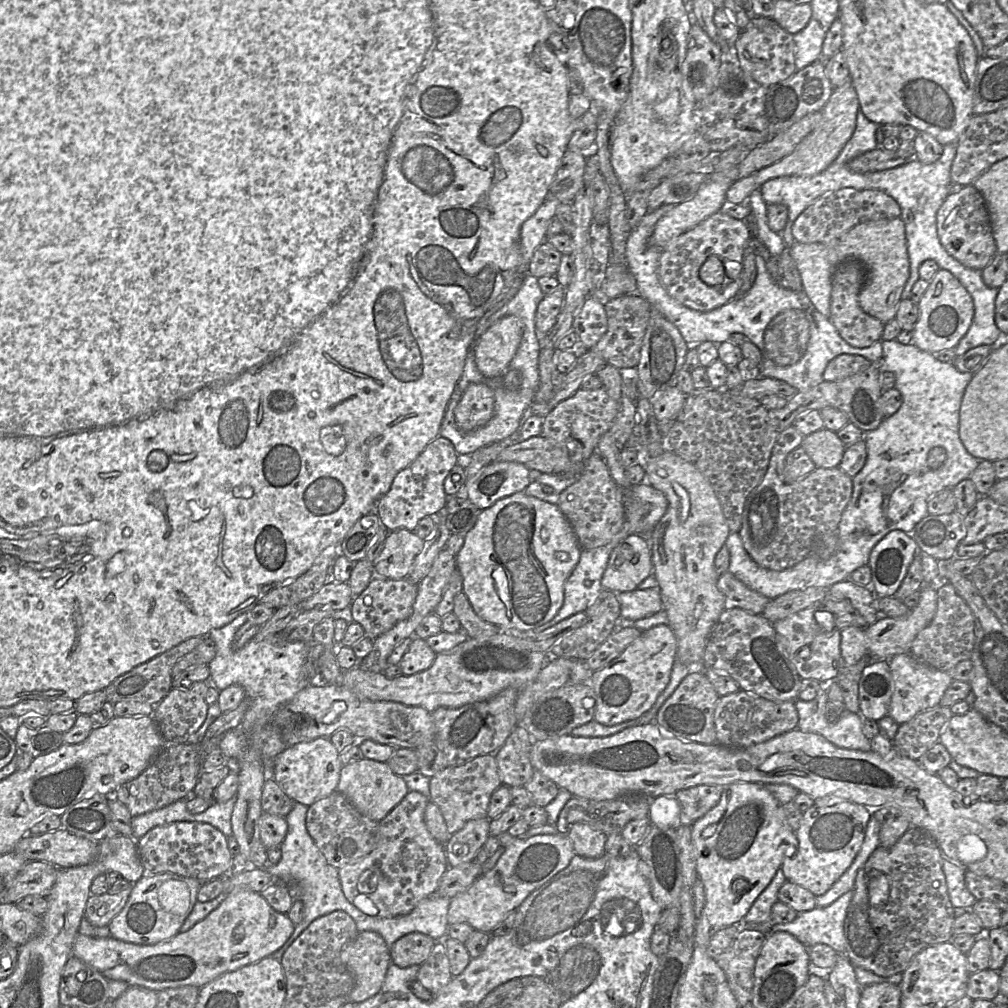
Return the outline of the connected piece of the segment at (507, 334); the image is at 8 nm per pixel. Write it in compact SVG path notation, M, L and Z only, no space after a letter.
M510 315L477 337L474 358L478 371L488 379L501 379L518 350L523 332L522 320Z

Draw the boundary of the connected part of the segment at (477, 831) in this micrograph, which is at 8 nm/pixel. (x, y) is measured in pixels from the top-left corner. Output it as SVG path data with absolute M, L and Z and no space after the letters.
M488 817L472 819L451 835L445 845L448 866L456 867L472 862L489 836L489 825Z

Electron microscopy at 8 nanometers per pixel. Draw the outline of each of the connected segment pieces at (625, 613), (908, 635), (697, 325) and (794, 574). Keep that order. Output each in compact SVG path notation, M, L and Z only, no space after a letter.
M659 586L616 593L620 603L620 620L634 622L663 609Z
M924 585L920 590L918 605L911 609L908 616L881 616L874 624L865 628L869 655L876 660L889 661L898 654L909 653L918 633L933 620L937 602L936 589Z
M666 204L649 211L631 230L626 246L626 264L635 277L636 293L672 322L689 346L706 341L721 344L728 341L731 334L741 333L754 343L762 354L760 375L785 381L798 391L806 391L824 381L824 371L835 357L876 347L876 343L866 348L856 348L848 344L832 322L817 311L804 290L792 291L772 279L767 271L766 261L760 255L756 256L755 282L745 295L708 312L691 309L676 300L658 276L659 261L664 249L648 244L657 221L675 205L677 204Z
M881 340L883 347L883 358L882 358L882 371L888 370L894 373L896 383L895 388L901 393L903 397L903 402L899 410L888 418L884 418L881 424L875 430L864 432L864 440L867 447L867 458L863 468L860 472L852 478L853 490L850 501L848 502L845 510L843 511L839 526L838 526L838 544L836 551L828 558L821 558L816 553L811 553L803 561L796 564L795 566L785 569L783 571L775 571L766 569L759 566L747 553L743 546L742 539L739 533L730 533L726 541L726 547L730 553L730 566L729 572L732 573L737 579L742 581L750 589L768 597L773 600L779 596L782 596L791 591L804 591L811 587L824 587L830 589L831 586L848 580L850 575L858 568L868 565L869 557L874 546L883 539L889 532L893 530L904 531L908 535L912 535L912 531L916 525L928 514L927 507L929 500L939 491L946 488L954 488L959 482L970 479L971 474L976 470L980 462L984 459L979 459L972 456L968 450L965 448L964 444L960 439L959 426L960 426L960 416L961 416L961 406L962 401L966 392L966 389L974 374L968 372L960 372L957 370L953 363L946 363L938 360L932 353L923 351L919 349L914 344L903 345L895 340Z

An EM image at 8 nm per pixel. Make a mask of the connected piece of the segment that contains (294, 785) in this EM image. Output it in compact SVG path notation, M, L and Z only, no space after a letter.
M316 738L288 746L274 759L274 780L295 802L310 806L337 791L343 765L329 738Z

